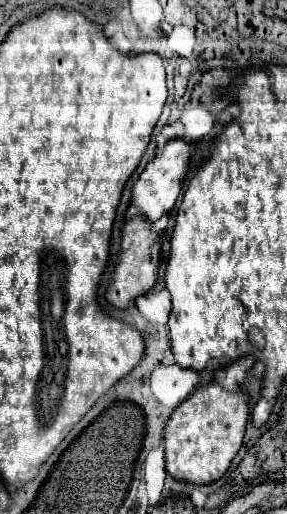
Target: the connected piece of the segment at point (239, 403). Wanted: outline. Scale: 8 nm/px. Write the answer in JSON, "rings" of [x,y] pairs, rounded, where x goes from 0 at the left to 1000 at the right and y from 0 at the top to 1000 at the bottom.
{"rings":[[[753,739],[704,743],[676,767],[613,790],[578,837],[578,914],[613,934],[683,942],[753,938],[801,907],[808,891],[843,868],[857,821],[871,805],[871,767],[843,755],[801,763]]]}

